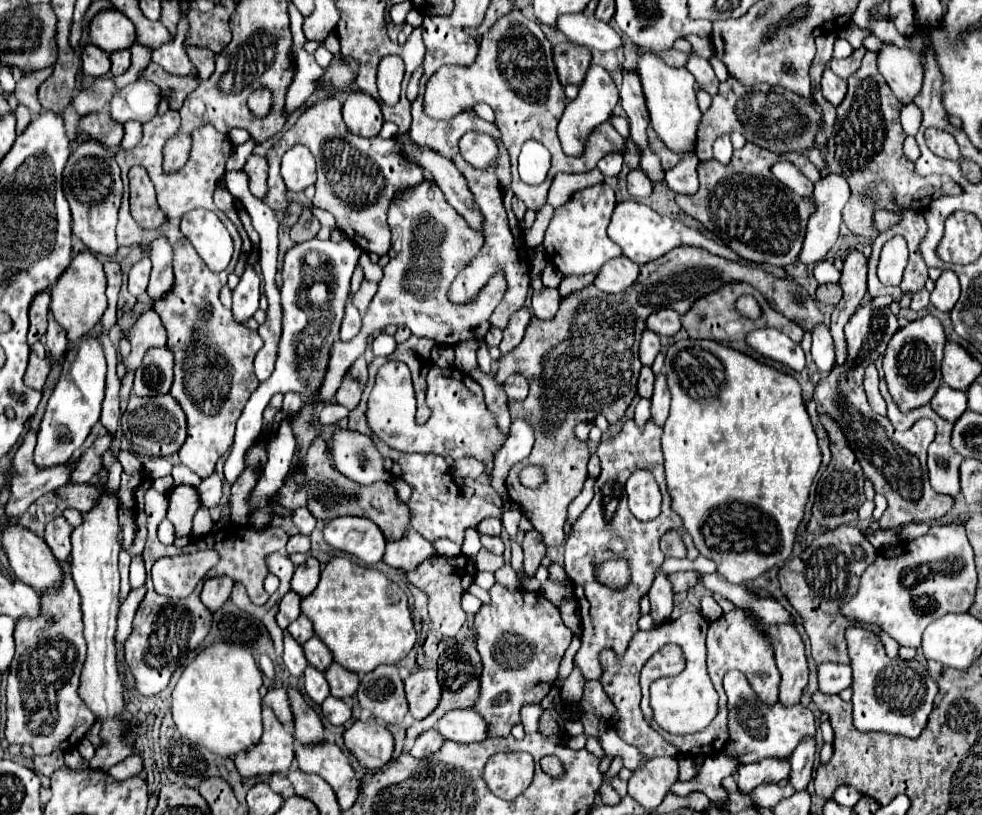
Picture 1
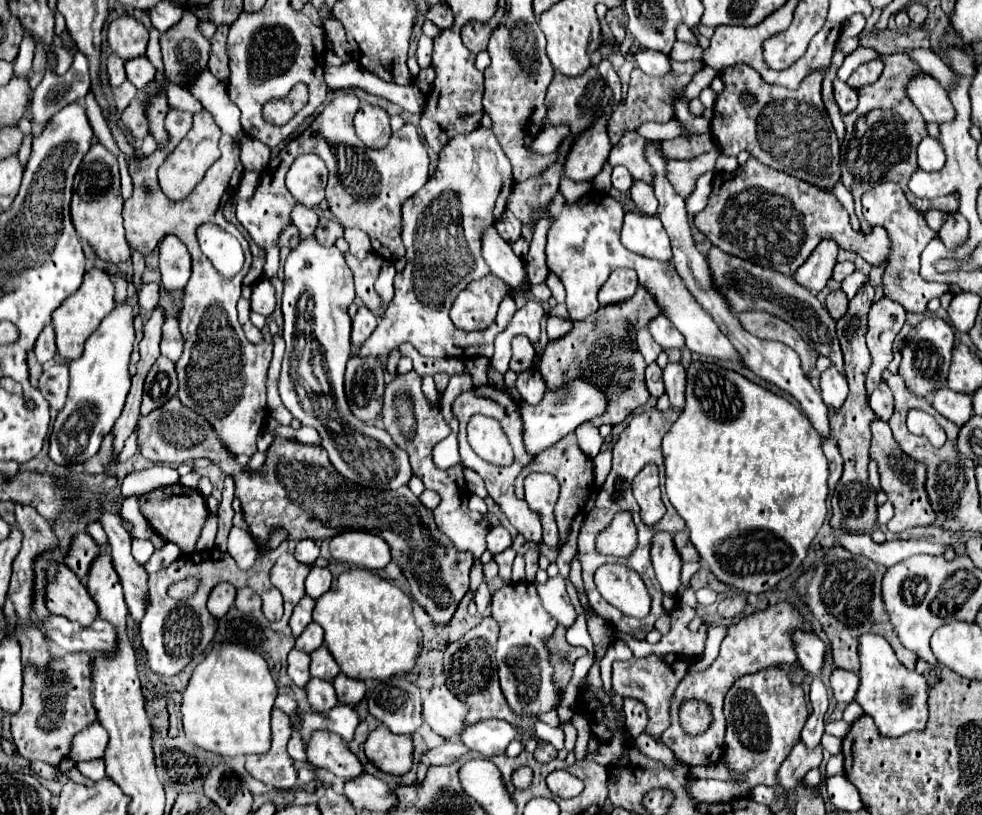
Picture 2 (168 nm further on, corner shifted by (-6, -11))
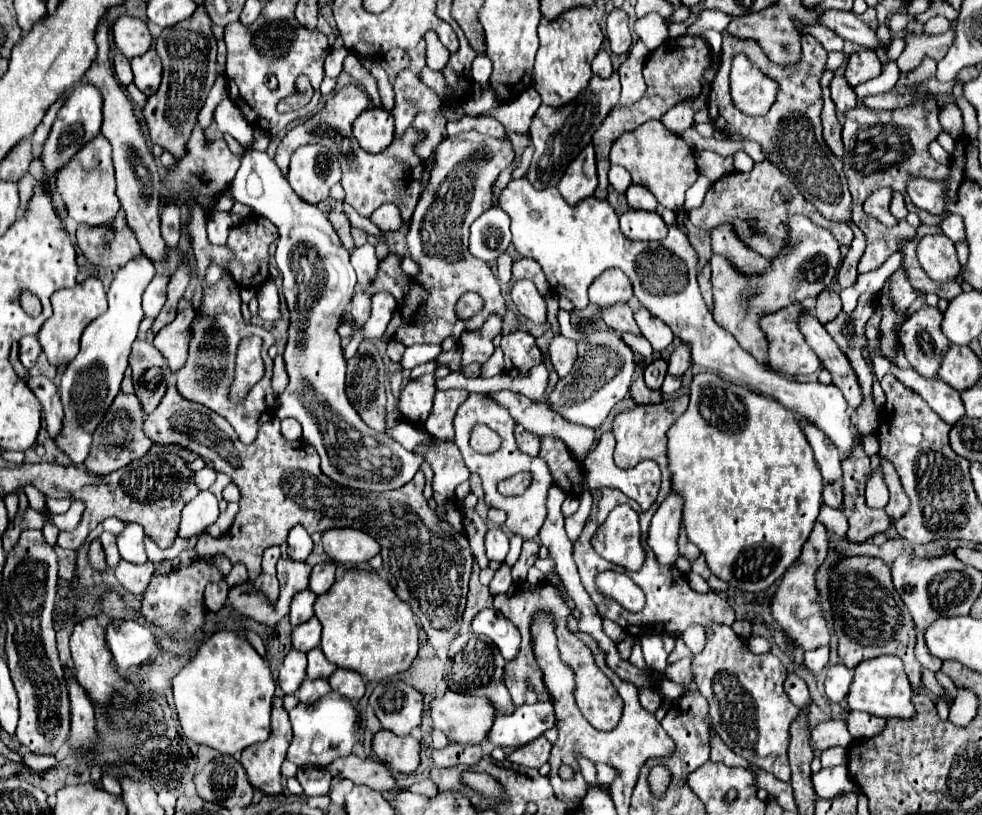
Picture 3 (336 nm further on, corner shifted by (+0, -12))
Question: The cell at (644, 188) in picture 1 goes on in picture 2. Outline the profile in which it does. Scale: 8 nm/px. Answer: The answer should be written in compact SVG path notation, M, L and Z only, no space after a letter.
M634 181L632 189L630 189L630 195L632 195L632 201L636 203L636 207L646 213L646 215L656 215L656 207L658 207L658 201L656 201L656 195L654 195L654 189L650 183L644 183L644 181Z

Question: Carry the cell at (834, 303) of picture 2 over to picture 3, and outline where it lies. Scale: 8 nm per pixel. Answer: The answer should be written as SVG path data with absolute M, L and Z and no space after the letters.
M826 290L816 298L816 306L814 306L814 314L816 318L826 324L830 320L834 320L838 314L842 312L842 302L840 302L840 294L834 290Z

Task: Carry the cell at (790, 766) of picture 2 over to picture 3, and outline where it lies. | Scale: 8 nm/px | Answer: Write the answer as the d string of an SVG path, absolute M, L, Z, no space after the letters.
M828 720L812 730L812 746L820 752L832 746L848 746L852 744L852 740L854 738L848 732L846 720Z

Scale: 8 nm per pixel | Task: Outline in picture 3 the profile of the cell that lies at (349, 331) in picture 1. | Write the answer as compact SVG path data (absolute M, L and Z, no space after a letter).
M356 290L356 294L354 294L354 298L352 298L352 302L350 302L350 314L352 314L352 318L354 318L354 324L356 324L356 328L360 328L368 318L370 318L370 294L368 292L364 292L364 290Z

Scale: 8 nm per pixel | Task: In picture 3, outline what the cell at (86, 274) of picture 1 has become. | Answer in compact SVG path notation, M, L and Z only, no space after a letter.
M86 278L82 284L76 284L74 288L54 292L50 300L52 300L52 316L42 324L38 332L38 342L52 366L66 366L80 350L80 336L84 328L106 312L106 292L98 278Z

